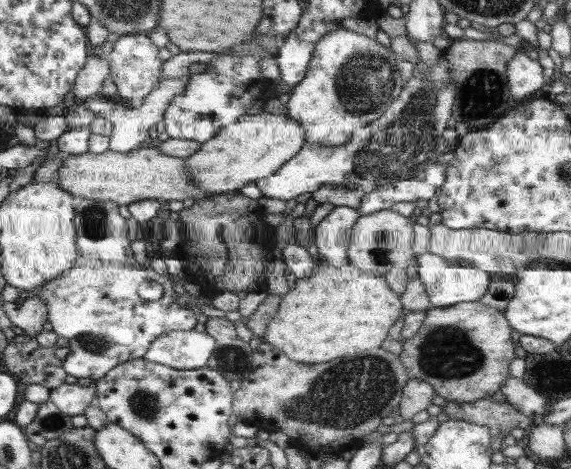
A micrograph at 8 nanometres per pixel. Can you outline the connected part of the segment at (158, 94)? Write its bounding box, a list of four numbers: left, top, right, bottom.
[80,75,189,152]

